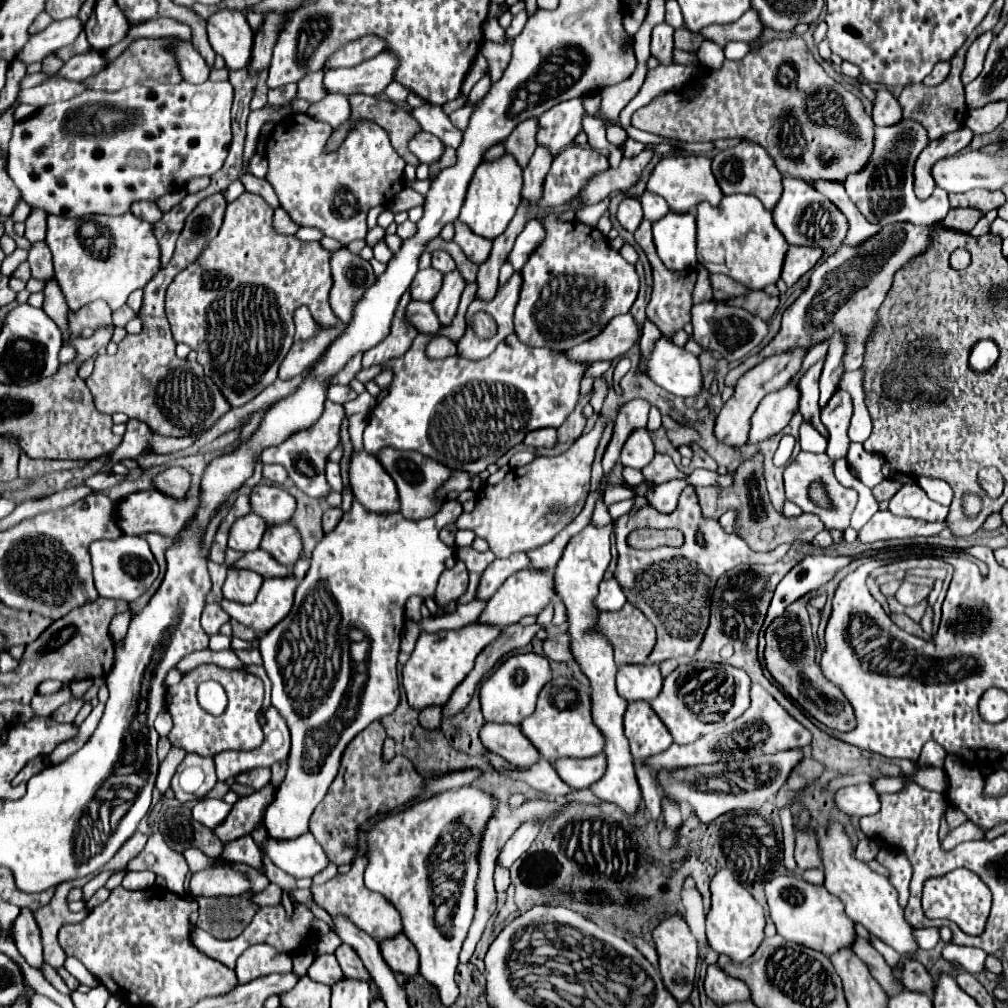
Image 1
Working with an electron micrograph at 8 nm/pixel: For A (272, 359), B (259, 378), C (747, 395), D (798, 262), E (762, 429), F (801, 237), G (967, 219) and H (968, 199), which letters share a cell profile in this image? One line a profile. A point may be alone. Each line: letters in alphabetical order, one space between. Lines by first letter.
A B
C
D
E
F
G
H

